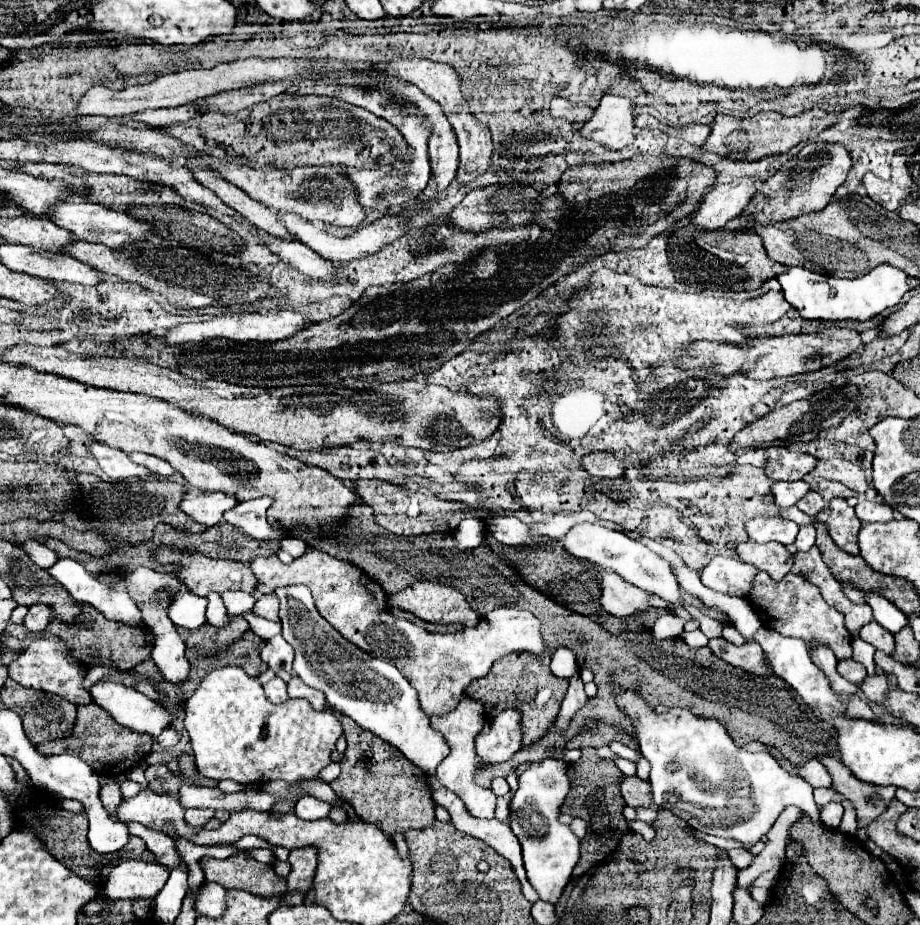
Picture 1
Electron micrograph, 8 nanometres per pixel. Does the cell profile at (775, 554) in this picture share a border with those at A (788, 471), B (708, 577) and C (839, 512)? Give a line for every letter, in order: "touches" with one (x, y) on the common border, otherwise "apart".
A: apart
B: touches (748, 563)
C: apart

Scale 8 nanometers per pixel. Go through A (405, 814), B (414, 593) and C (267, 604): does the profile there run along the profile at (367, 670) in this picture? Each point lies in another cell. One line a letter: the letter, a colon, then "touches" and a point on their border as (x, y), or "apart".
A: touches (382, 739)
B: apart
C: touches (278, 606)

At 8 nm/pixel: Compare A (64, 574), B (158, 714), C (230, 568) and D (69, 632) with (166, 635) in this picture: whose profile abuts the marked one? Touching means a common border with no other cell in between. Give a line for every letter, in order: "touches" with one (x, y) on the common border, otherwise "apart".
A: touches (134, 600)
B: apart
C: touches (180, 580)
D: touches (154, 638)

